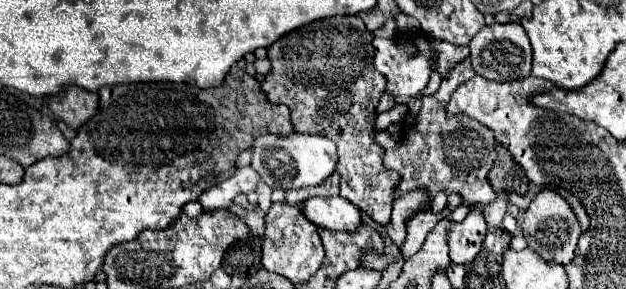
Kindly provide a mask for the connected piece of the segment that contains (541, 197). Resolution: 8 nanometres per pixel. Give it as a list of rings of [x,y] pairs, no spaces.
[[[542,189],[536,193],[536,197],[532,199],[530,207],[524,213],[522,233],[532,251],[542,255],[546,261],[558,261],[558,263],[566,265],[574,259],[574,251],[578,245],[578,237],[582,235],[582,227],[574,215],[570,203],[562,195],[558,195],[556,191],[550,191],[550,189]]]

